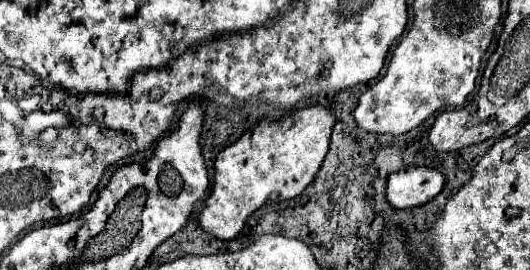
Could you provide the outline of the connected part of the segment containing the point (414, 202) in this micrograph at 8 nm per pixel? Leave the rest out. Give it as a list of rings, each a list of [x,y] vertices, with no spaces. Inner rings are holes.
[[[408,166],[388,176],[386,198],[394,208],[414,208],[438,196],[444,182],[444,174],[430,166]]]

